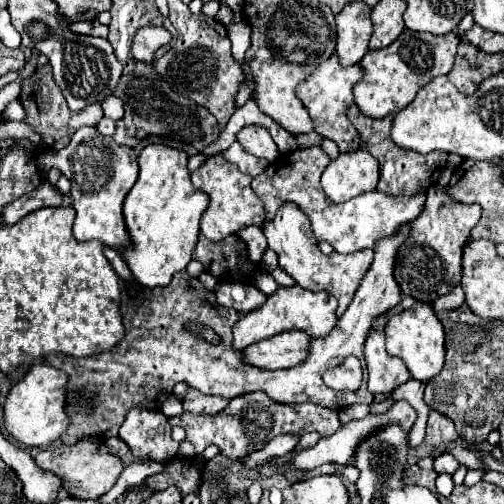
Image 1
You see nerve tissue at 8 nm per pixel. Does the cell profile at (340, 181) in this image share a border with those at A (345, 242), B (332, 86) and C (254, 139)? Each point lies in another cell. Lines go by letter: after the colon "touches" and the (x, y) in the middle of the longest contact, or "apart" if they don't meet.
A: touches (328, 197)
B: touches (351, 151)
C: apart

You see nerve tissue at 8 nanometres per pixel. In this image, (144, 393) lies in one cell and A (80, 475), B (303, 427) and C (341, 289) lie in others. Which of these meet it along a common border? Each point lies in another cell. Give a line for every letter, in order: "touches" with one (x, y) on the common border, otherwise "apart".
A: touches (81, 441)
B: touches (282, 402)
C: touches (359, 285)

